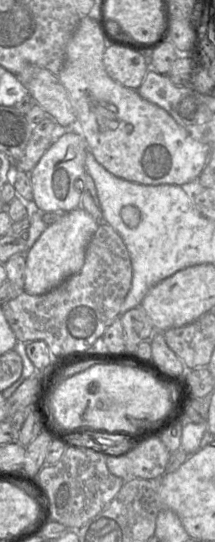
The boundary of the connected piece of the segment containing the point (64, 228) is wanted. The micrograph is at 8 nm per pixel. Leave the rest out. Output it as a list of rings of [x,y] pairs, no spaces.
[[[80,206],[66,212],[57,222],[49,225],[25,254],[24,292],[29,295],[45,294],[77,274],[84,265],[86,249],[98,226],[99,222]]]

